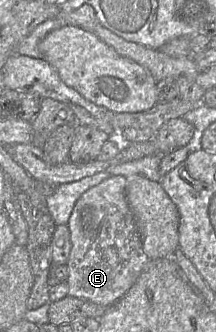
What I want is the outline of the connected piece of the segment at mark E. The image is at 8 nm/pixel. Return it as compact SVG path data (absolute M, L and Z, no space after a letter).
M112 175L88 189L75 203L67 224L71 240L67 295L110 306L131 288L151 260L143 250L126 198L126 184L125 176Z

